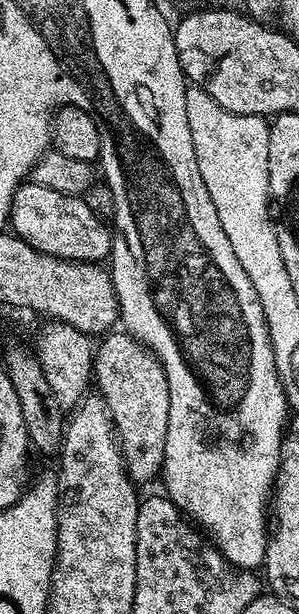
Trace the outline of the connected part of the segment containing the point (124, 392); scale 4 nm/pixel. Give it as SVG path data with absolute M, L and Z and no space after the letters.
M110 331L100 341L101 346L99 343L95 349L92 376L101 398L107 403L113 428L117 430L117 441L121 444L121 458L125 460L127 475L138 486L144 487L148 481L153 481L156 477L158 480L165 464L165 444L171 420L171 386L165 374L166 366L157 354L124 331Z

